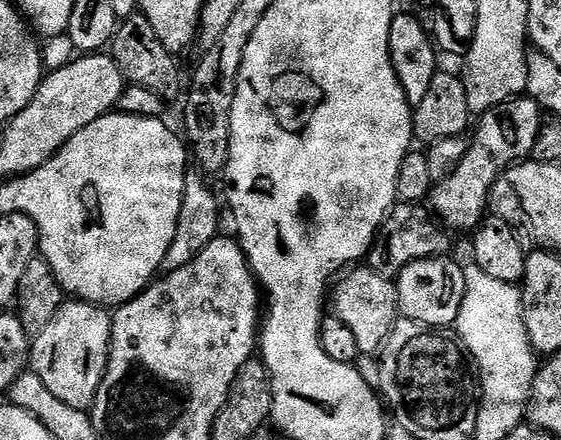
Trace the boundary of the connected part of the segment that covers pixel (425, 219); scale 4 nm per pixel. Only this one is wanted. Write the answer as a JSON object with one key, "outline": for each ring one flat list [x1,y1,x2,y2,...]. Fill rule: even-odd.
{"outline":[[396,203,376,235,365,261,373,271,377,271,377,275,395,279,405,267,409,267,409,263,430,257,448,256,452,252,450,236,452,234,440,224,426,204]]}

